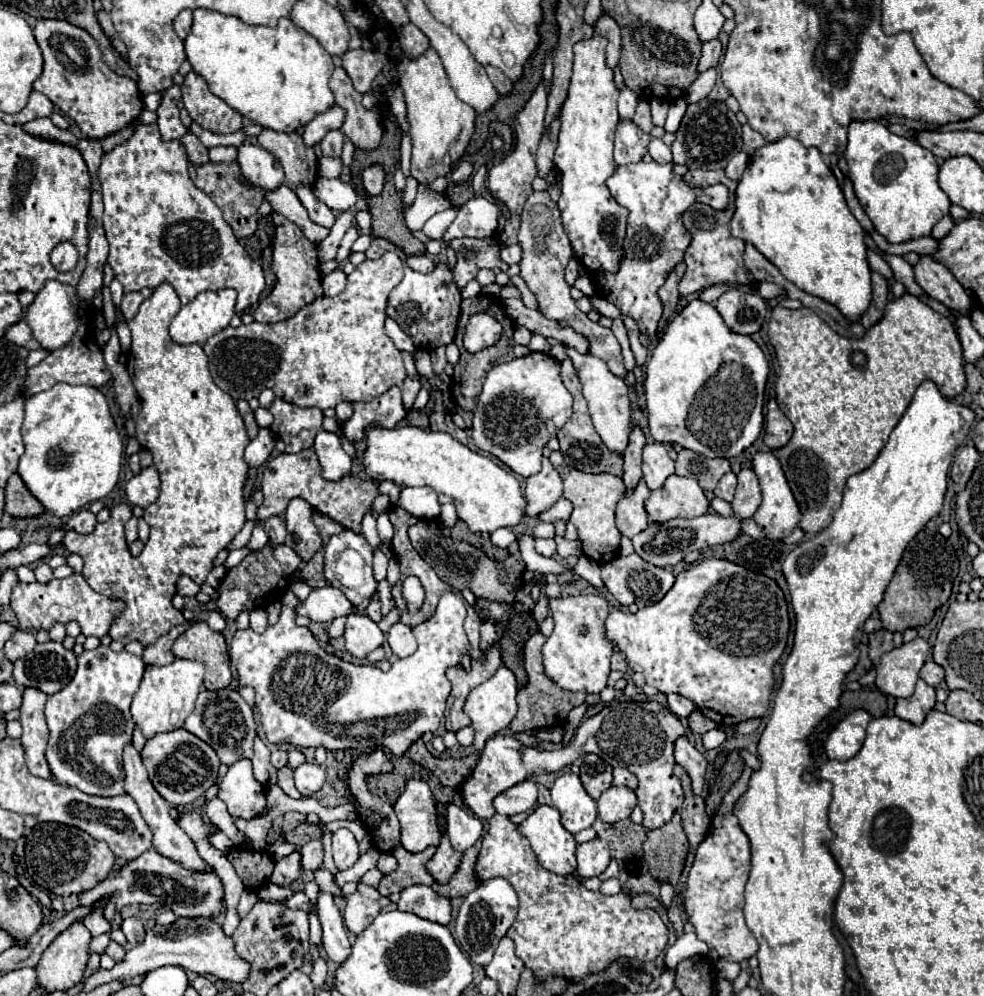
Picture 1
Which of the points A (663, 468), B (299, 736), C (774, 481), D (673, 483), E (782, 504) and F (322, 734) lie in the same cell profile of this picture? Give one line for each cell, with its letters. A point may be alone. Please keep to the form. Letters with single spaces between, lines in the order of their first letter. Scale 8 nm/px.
A
B F
C E
D

